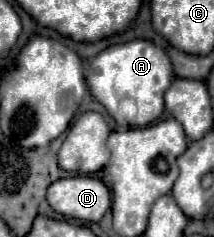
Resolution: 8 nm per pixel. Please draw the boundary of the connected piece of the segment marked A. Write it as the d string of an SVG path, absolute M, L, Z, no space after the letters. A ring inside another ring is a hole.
M131 40L99 52L89 62L87 86L121 126L147 126L163 114L163 94L173 80L169 56L149 40Z

